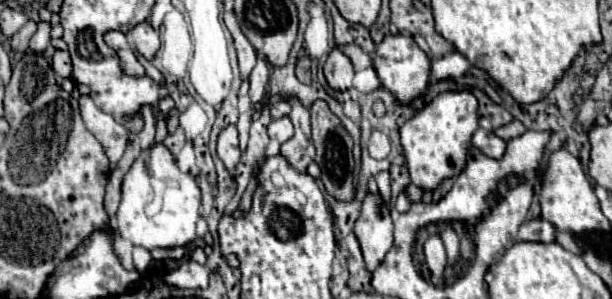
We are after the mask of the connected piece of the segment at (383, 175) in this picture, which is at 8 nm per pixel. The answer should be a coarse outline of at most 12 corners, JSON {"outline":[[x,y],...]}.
{"outline":[[390,172],[376,176],[384,202],[390,202]]}

